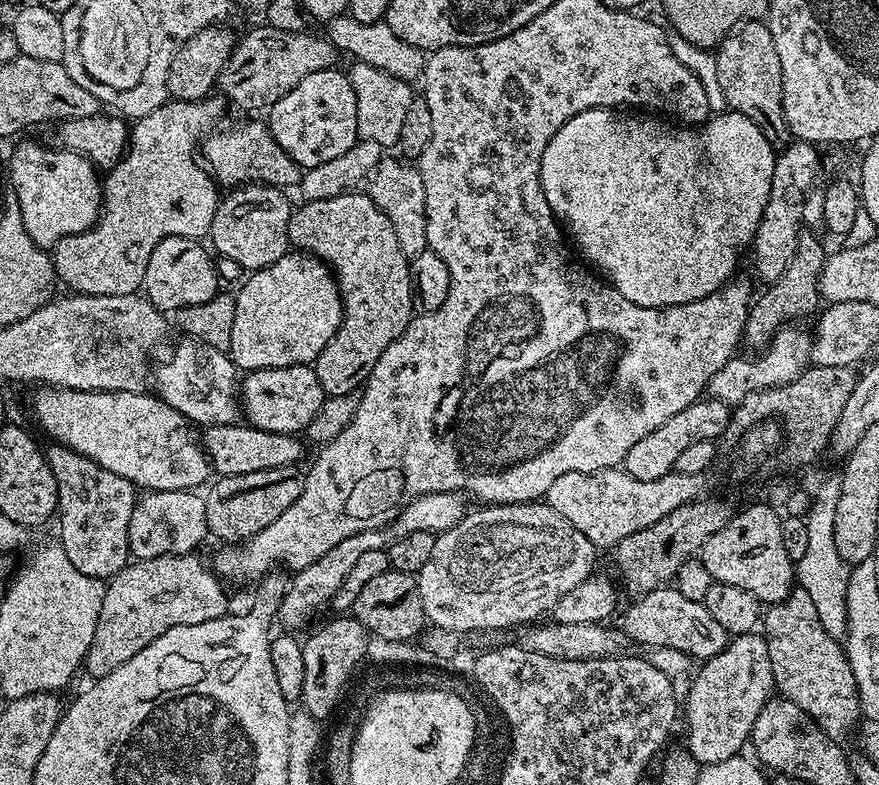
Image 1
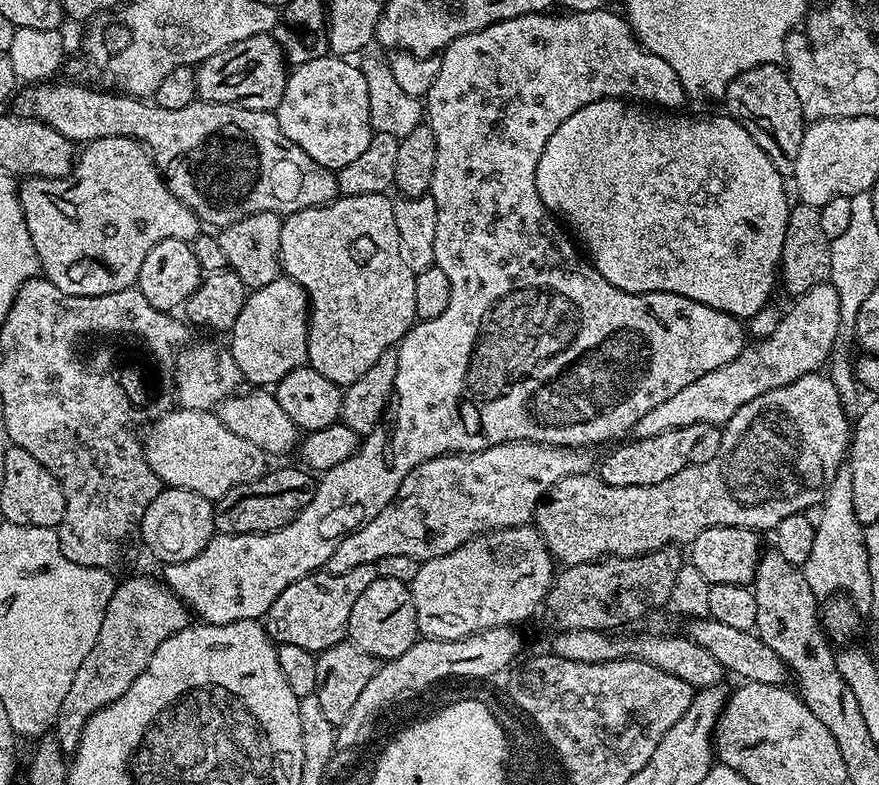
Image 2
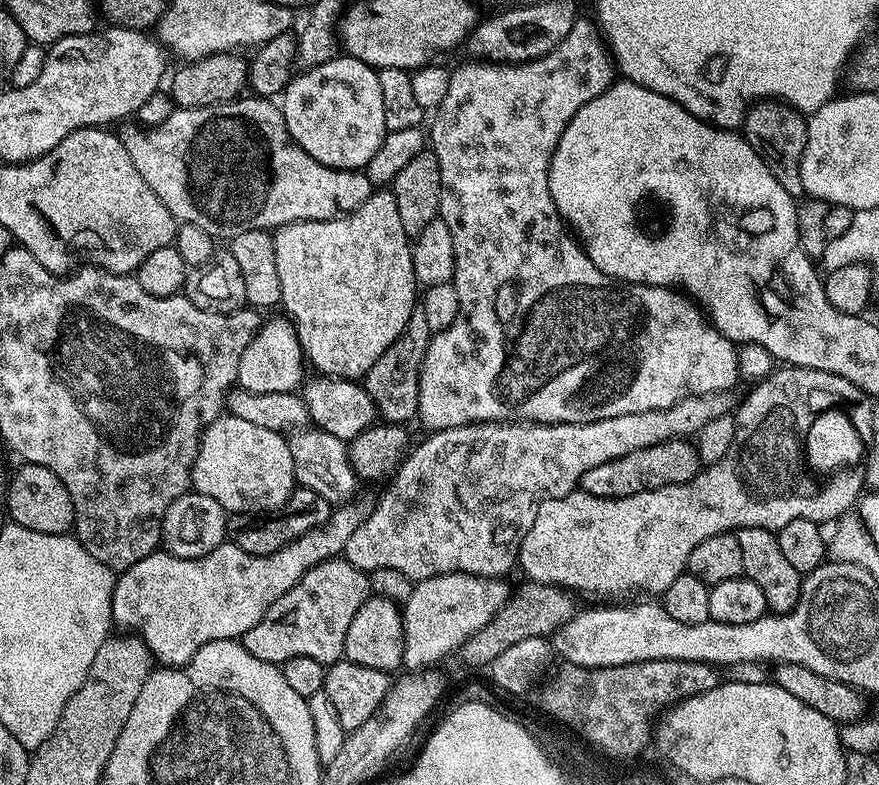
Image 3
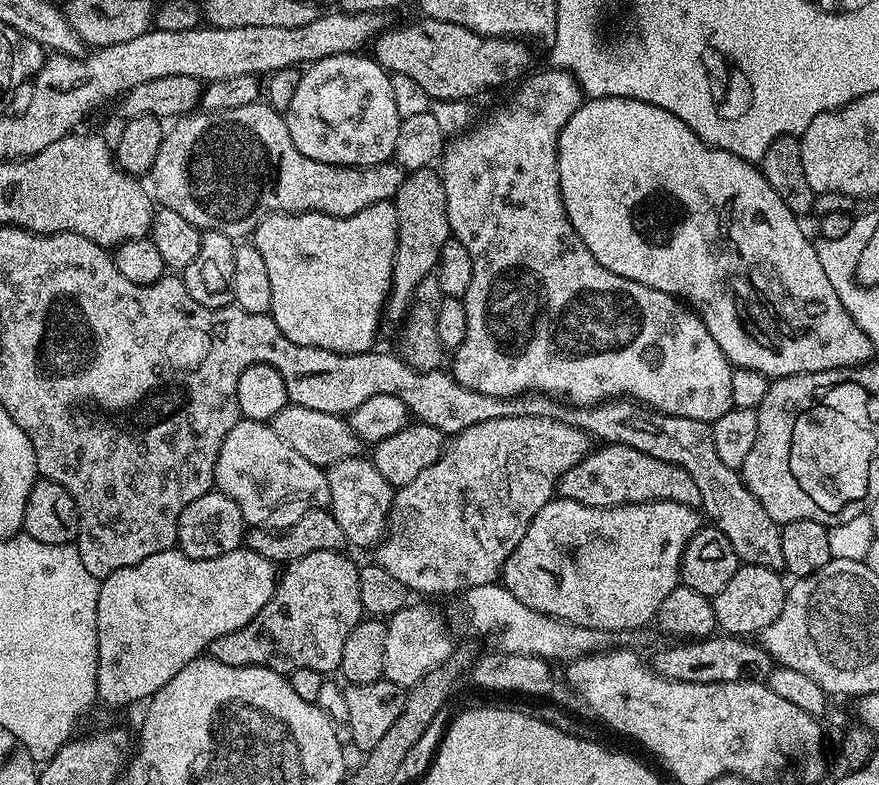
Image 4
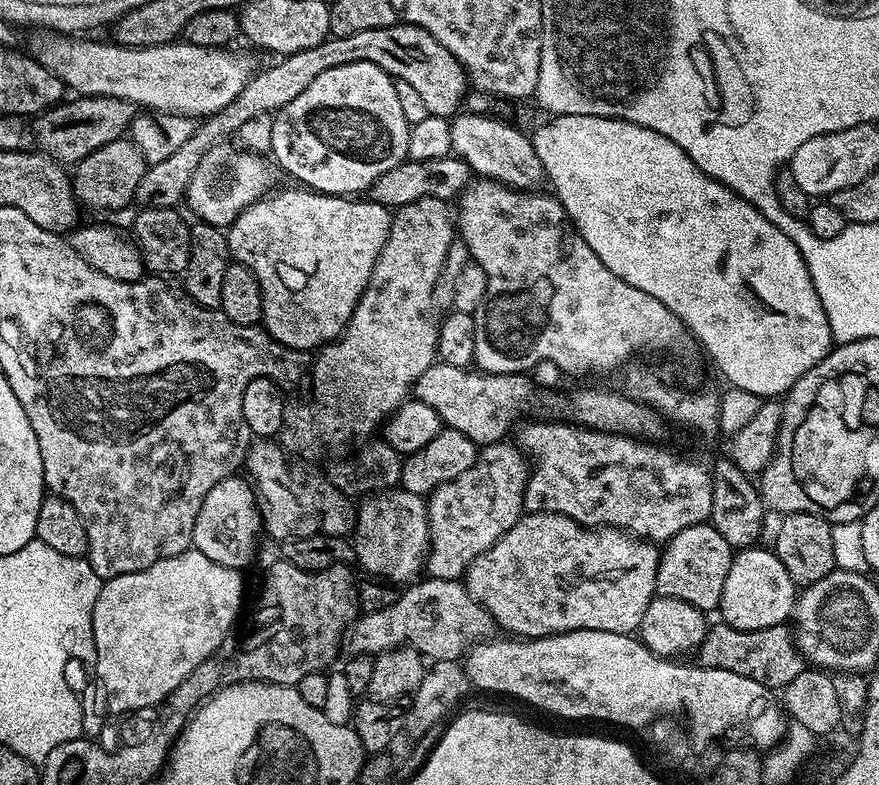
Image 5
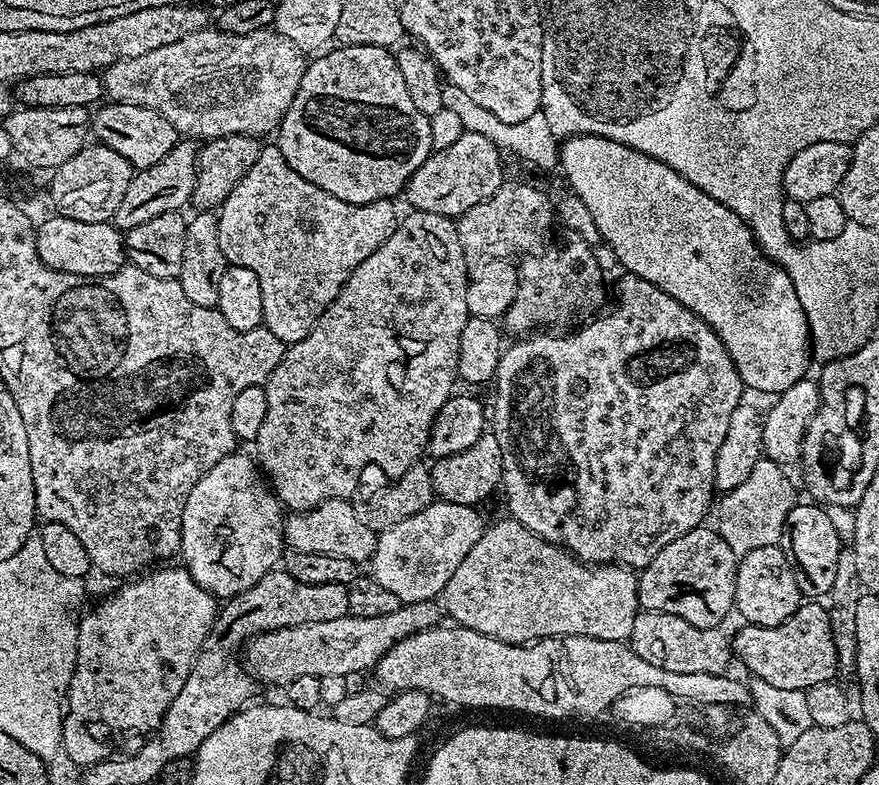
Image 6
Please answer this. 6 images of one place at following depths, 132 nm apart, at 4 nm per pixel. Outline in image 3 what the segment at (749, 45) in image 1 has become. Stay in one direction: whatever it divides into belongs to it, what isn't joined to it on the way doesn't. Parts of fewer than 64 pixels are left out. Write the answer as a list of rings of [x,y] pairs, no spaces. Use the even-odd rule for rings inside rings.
[[[776,98],[759,101],[749,108],[744,115],[742,135],[744,139],[754,146],[754,150],[766,162],[770,174],[782,182],[782,190],[793,198],[800,198],[805,195],[802,186],[802,154],[806,150],[806,138],[808,137],[808,121],[805,113],[798,111],[791,103],[779,104]]]

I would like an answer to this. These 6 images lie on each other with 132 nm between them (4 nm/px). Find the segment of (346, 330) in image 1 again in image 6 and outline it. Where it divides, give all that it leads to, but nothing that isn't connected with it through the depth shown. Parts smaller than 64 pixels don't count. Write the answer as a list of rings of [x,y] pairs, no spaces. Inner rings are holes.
[[[264,146],[261,147],[254,166],[250,166],[250,170],[246,170],[242,182],[238,182],[238,186],[234,186],[234,190],[230,190],[226,202],[221,204],[218,209],[218,246],[222,246],[222,254],[229,264],[246,266],[246,270],[258,274],[258,282],[262,285],[263,327],[268,328],[270,334],[274,334],[274,338],[278,338],[287,346],[294,342],[302,342],[302,338],[306,338],[306,334],[310,334],[310,330],[316,325],[317,318],[331,306],[334,298],[338,298],[342,286],[348,281],[352,271],[367,256],[374,254],[374,250],[378,250],[378,246],[382,246],[382,242],[386,242],[386,238],[390,238],[390,234],[394,234],[398,223],[398,215],[396,216],[394,205],[395,203],[392,200],[375,200],[369,204],[342,202],[342,198],[334,198],[330,194],[326,194],[326,190],[314,186],[314,182],[302,178],[302,174],[298,174],[298,170],[294,170],[286,162],[280,147],[272,146],[272,148],[268,148],[268,146]]]

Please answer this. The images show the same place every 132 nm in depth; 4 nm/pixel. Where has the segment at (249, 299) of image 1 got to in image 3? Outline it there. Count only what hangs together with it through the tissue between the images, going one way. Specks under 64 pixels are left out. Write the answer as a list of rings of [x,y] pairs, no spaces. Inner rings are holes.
[[[283,314],[272,316],[261,323],[254,334],[250,346],[242,350],[242,358],[238,362],[236,384],[247,392],[258,394],[278,394],[279,392],[296,392],[305,383],[306,375],[300,367],[305,367],[304,352],[298,342],[298,334],[292,321]]]

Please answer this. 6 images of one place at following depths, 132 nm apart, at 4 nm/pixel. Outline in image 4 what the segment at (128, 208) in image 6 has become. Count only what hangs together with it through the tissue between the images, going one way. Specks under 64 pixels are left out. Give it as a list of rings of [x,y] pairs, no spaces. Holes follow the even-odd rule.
[[[419,18],[413,24],[400,24],[397,28],[385,27],[371,45],[371,55],[387,68],[389,73],[406,74],[406,78],[414,78],[422,90],[433,100],[468,100],[479,92],[488,92],[491,88],[500,88],[503,84],[519,81],[533,67],[532,52],[529,45],[520,38],[506,36],[480,36],[474,30],[466,30],[466,26],[458,26],[454,22]]]

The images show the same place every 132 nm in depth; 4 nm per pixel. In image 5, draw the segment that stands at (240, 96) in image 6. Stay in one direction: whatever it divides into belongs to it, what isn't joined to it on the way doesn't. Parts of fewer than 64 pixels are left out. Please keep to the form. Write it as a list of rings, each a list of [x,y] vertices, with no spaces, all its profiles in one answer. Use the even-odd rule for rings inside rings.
[[[53,30],[41,32],[44,33],[33,42],[31,51],[40,63],[63,78],[71,91],[73,88],[73,93],[82,96],[114,96],[157,112],[204,112],[200,114],[212,116],[230,106],[230,102],[234,102],[234,98],[238,98],[238,94],[246,90],[258,71],[258,65],[246,53],[230,52],[227,47],[204,48],[189,42],[173,42],[145,48],[128,48],[115,42],[103,44],[100,40],[84,40],[88,38],[80,34],[65,34]]]

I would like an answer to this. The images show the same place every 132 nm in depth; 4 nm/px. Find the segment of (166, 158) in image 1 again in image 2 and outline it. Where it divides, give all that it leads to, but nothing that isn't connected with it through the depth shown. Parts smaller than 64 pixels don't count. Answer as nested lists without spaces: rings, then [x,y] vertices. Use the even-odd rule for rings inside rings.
[[[103,136],[79,149],[72,173],[63,178],[34,176],[19,185],[20,205],[30,230],[30,242],[38,254],[40,272],[58,290],[75,296],[114,294],[135,285],[146,254],[166,238],[189,242],[202,231],[200,219],[166,186],[152,153],[129,136]]]

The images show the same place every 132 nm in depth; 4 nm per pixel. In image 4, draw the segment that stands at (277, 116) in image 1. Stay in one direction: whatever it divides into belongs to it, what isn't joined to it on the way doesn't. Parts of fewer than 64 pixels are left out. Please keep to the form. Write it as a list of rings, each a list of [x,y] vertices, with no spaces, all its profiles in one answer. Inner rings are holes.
[[[368,54],[327,56],[308,64],[303,69],[294,98],[290,98],[290,106],[283,113],[283,118],[290,130],[290,138],[294,138],[294,146],[298,146],[306,158],[314,158],[314,162],[341,164],[347,168],[361,168],[392,160],[396,154],[402,119],[398,114],[398,105],[394,103],[394,86],[388,69]]]

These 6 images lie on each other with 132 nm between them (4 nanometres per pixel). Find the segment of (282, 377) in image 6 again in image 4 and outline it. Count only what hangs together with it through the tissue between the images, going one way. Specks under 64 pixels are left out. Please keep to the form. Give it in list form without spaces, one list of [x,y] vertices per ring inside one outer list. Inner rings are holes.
[[[419,168],[416,172],[407,173],[394,203],[398,214],[398,238],[392,267],[392,291],[388,293],[386,316],[387,319],[400,322],[412,303],[412,295],[418,282],[437,271],[442,246],[450,239],[446,218],[446,190],[439,171]]]

